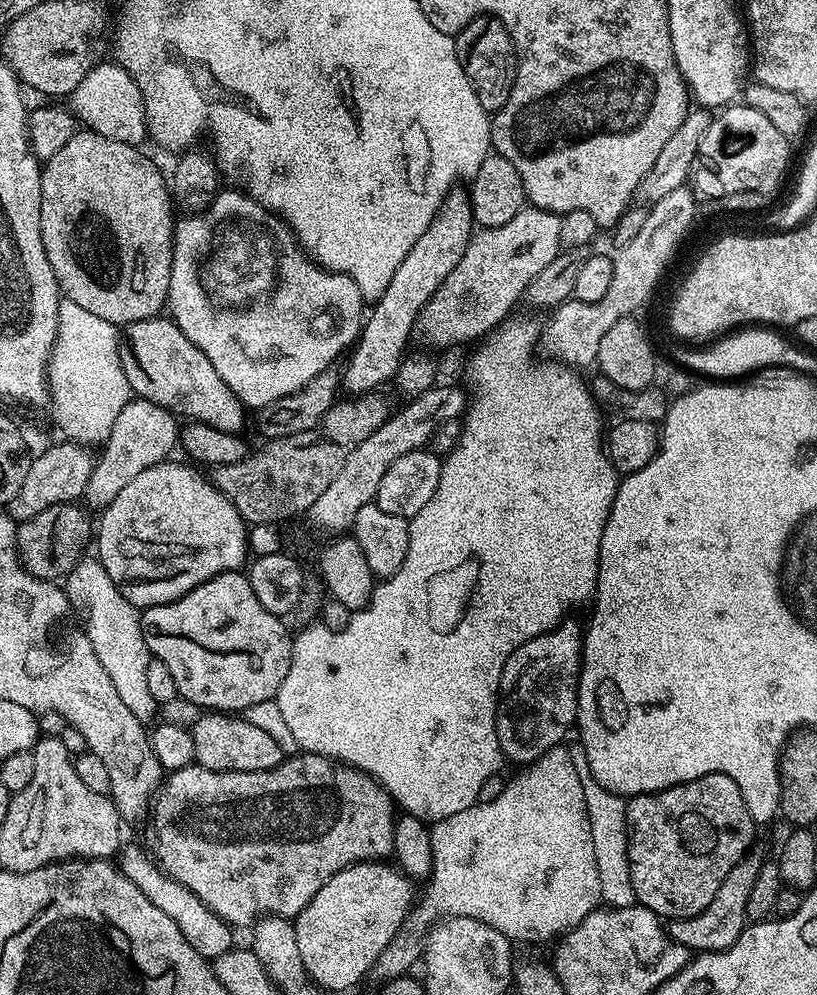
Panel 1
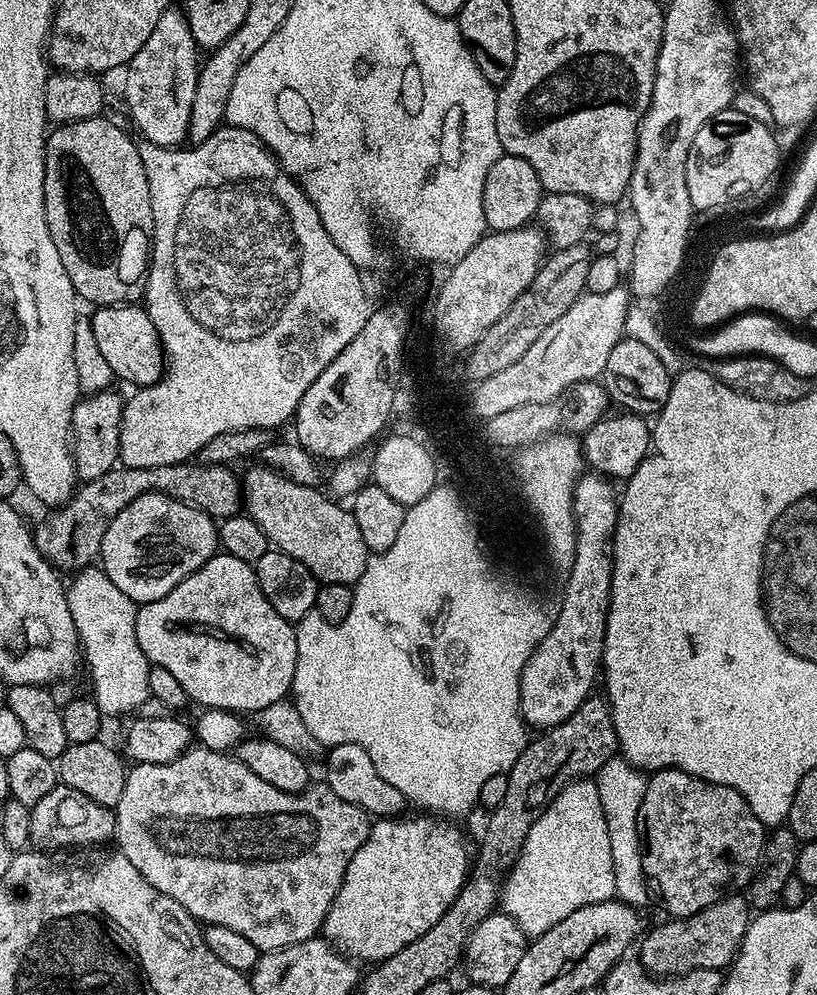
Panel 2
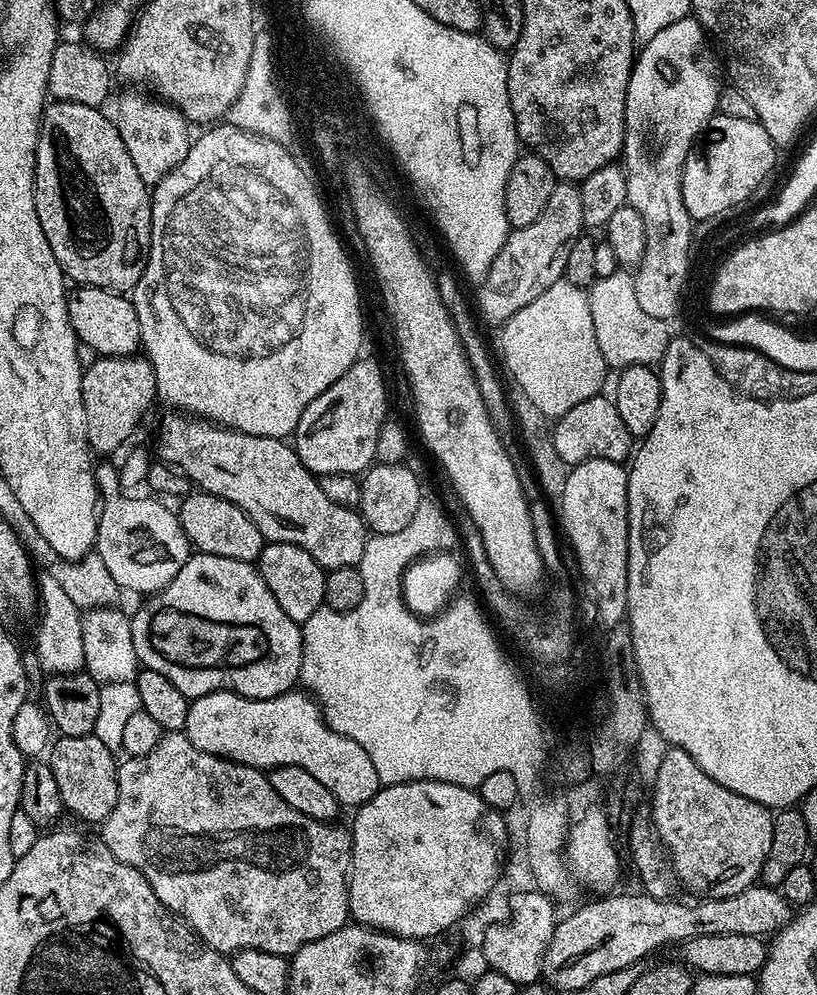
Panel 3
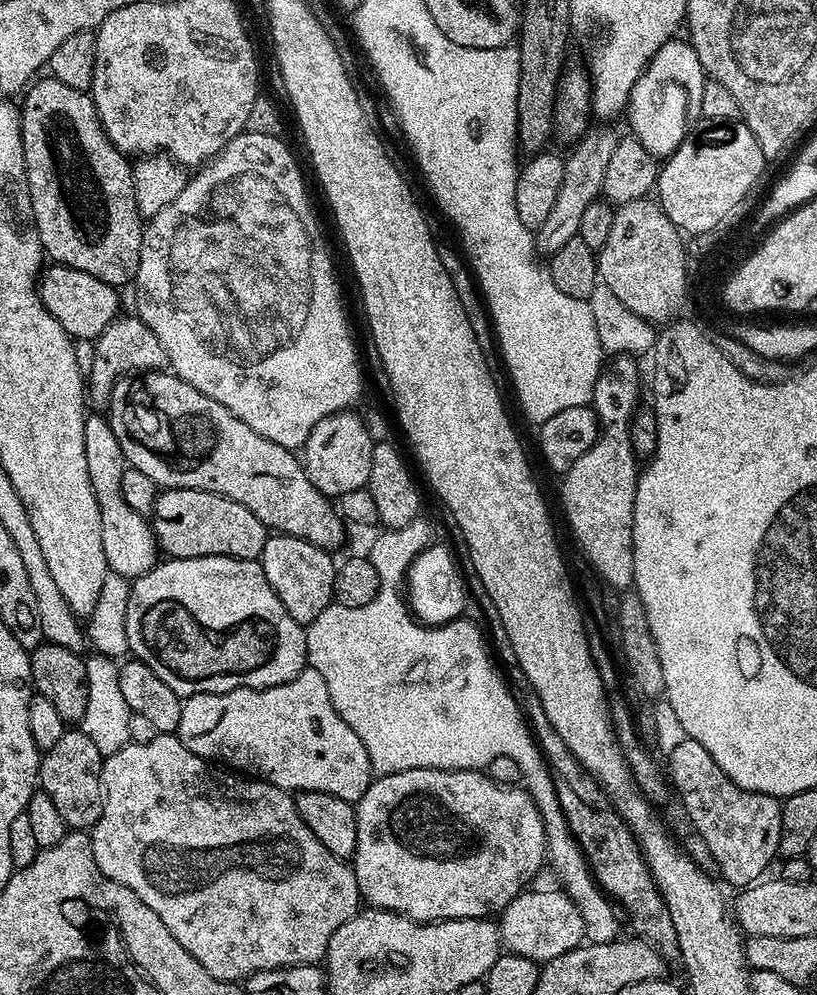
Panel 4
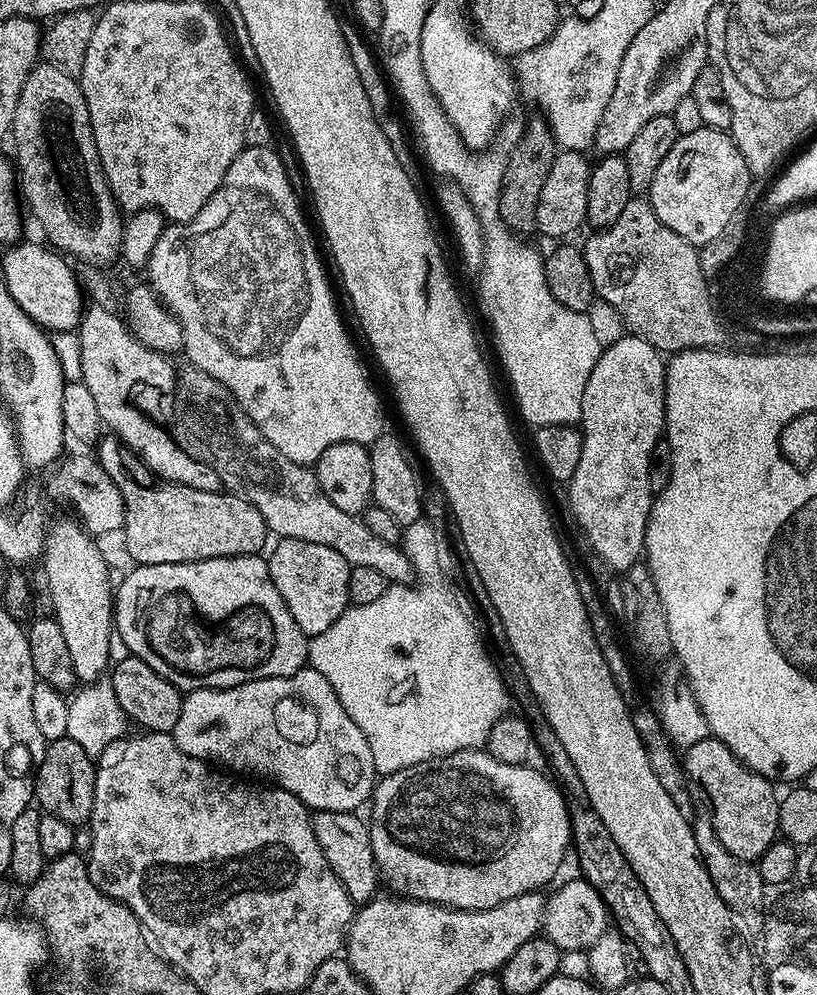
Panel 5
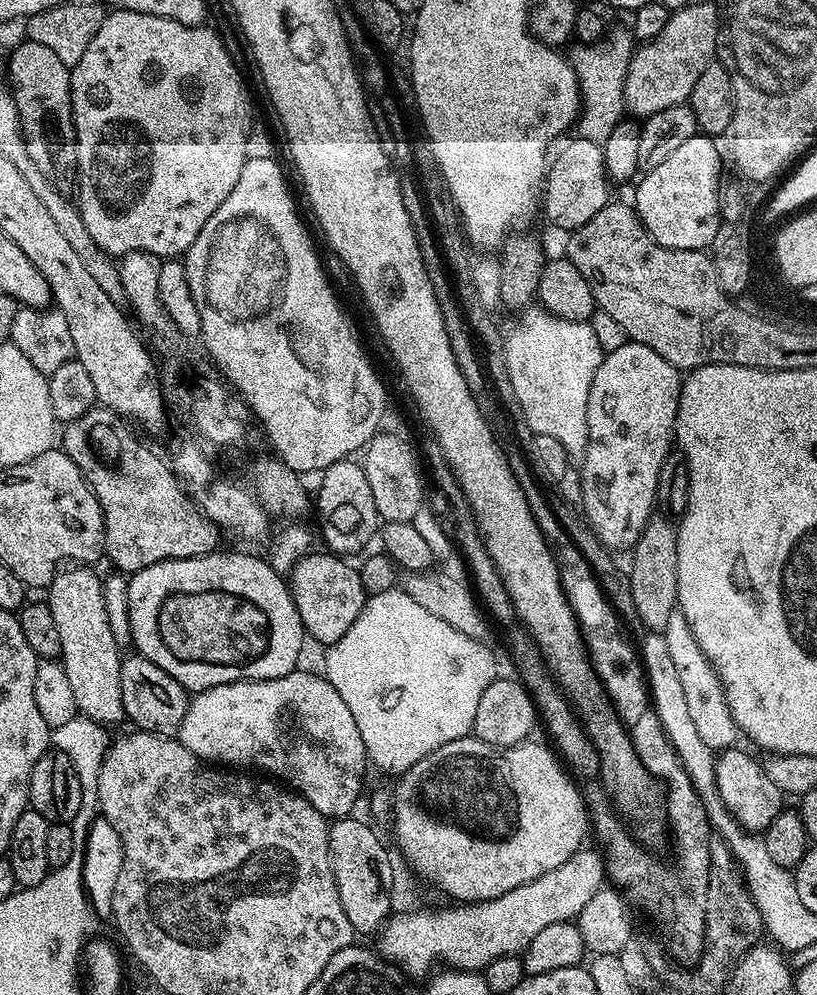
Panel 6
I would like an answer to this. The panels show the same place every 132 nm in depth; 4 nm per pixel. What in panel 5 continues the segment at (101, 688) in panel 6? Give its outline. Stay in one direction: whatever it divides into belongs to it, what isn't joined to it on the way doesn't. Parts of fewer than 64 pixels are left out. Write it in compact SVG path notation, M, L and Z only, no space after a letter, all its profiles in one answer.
M75 519L60 520L47 529L44 537L44 555L42 574L48 579L47 599L52 599L51 615L55 616L58 626L62 626L62 635L66 637L66 647L70 649L70 658L74 662L74 674L77 681L98 681L109 671L110 638L114 633L114 589L110 584L110 562L96 544L92 533Z

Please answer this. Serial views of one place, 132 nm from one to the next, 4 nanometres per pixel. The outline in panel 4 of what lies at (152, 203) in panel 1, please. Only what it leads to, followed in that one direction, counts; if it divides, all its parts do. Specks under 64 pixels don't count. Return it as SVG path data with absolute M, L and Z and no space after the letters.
M51 74L45 75L45 80L39 80L37 79L27 85L26 91L23 93L23 96L25 95L24 104L19 105L19 110L22 150L24 151L24 173L28 179L28 189L32 199L36 229L40 235L40 245L43 246L49 261L65 264L74 270L82 270L82 274L94 274L94 278L113 286L131 285L135 281L138 262L140 261L144 224L138 210L138 202L134 202L134 178L132 177L132 164L129 157L117 150L110 142L108 135L104 133L104 127L98 118L96 107L88 92L74 90L74 86L66 86L66 82L58 82Z

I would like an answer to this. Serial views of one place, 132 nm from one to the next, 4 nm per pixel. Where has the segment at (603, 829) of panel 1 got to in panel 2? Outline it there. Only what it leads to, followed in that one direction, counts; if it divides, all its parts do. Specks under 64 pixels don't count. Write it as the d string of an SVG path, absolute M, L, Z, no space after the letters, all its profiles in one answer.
M615 756L600 767L594 779L602 801L603 814L606 815L611 854L614 856L615 897L632 908L641 909L642 905L650 900L650 889L642 870L640 828L637 826L637 818L646 794L648 776L622 756Z

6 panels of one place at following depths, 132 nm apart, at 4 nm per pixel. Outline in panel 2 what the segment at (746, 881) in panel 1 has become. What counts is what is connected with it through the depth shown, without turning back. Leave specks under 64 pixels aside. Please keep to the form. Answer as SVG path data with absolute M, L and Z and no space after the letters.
M729 894L714 901L713 904L706 906L693 916L665 919L665 924L656 924L649 932L647 929L643 933L638 944L638 949L640 948L638 959L644 965L644 969L657 978L675 978L690 970L702 970L703 968L727 969L736 959L736 953L740 951L740 943L744 940L750 923L748 912L750 913L750 904L743 895Z

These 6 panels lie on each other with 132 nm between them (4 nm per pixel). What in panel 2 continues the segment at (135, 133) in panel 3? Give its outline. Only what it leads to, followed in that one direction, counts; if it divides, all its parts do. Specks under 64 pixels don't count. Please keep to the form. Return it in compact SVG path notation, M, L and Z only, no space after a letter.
M179 7L167 8L158 18L142 50L126 66L124 104L132 124L149 144L175 149L185 143L190 126L190 106L198 71L198 45L192 37L188 19Z

